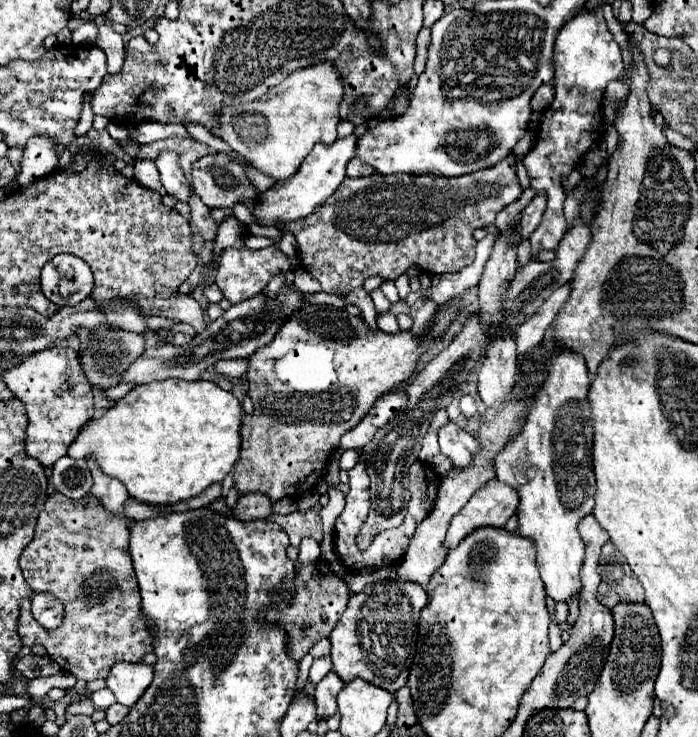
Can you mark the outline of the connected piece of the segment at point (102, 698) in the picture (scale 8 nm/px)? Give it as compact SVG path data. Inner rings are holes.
M107 688L93 692L91 700L93 700L93 704L95 704L97 708L101 708L101 710L107 710L111 704L115 704L115 702L117 702L117 700L115 700L115 696L113 696Z

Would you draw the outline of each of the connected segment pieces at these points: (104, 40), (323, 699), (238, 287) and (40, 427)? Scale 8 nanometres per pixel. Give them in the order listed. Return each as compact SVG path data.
M103 22L99 28L99 38L97 38L97 46L107 54L107 66L109 66L109 74L119 72L123 58L125 58L125 48L123 48L123 38L119 32L115 32L111 28L111 24Z
M329 672L321 682L315 686L315 702L319 708L317 718L329 718L337 712L337 694L343 690L345 682L335 676L335 672Z
M269 246L269 248L261 248L261 250L249 250L249 248L229 248L221 258L219 258L219 266L217 266L217 276L215 282L221 288L223 296L227 300L231 300L233 304L239 304L243 300L249 300L253 296L257 296L269 282L273 276L277 274L287 274L293 268L291 260L287 258L287 254L283 254L277 246Z
M65 346L31 354L17 366L5 370L3 382L23 400L29 416L25 440L27 456L39 460L45 468L53 468L53 464L67 454L67 448L79 434L79 428L93 418L91 384L79 366L79 354Z

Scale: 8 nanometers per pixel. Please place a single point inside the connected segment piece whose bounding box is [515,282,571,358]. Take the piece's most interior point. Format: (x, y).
(530, 334)

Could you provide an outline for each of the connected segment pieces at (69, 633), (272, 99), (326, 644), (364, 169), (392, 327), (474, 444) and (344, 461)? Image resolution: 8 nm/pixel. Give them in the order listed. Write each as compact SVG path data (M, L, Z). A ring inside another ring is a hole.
M59 492L51 494L45 502L43 512L39 514L35 536L25 546L19 558L19 566L31 590L49 592L63 602L63 624L55 630L47 630L33 618L29 606L21 606L17 632L23 646L45 646L49 658L55 660L63 670L71 672L79 680L91 682L95 678L107 678L107 672L117 662L139 662L147 652L153 652L153 648L151 632L141 612L141 596L137 588L137 578L133 574L133 560L129 556L129 526L123 524L123 520L111 520L111 516L103 512L101 504L91 494L85 498L71 500Z
M317 64L293 72L267 96L239 108L223 112L223 128L215 136L223 138L231 150L239 152L253 168L275 182L291 178L317 142L333 144L337 140L339 100L343 86L331 64Z
M321 638L311 650L309 650L309 654L313 656L313 658L319 658L319 656L327 656L331 652L331 640L329 638Z
M351 158L347 164L347 176L349 178L359 178L359 176L371 176L373 168L363 164L359 158Z
M387 314L387 316L379 316L377 318L377 324L379 324L379 330L383 330L383 332L387 332L387 334L395 334L395 332L399 332L399 326L397 326L397 318L395 318L395 314Z
M449 422L439 430L439 446L441 452L453 462L455 470L469 468L473 464L473 456L481 450L479 438L461 430L453 422Z
M345 450L339 458L339 468L341 470L351 470L359 462L359 450Z

